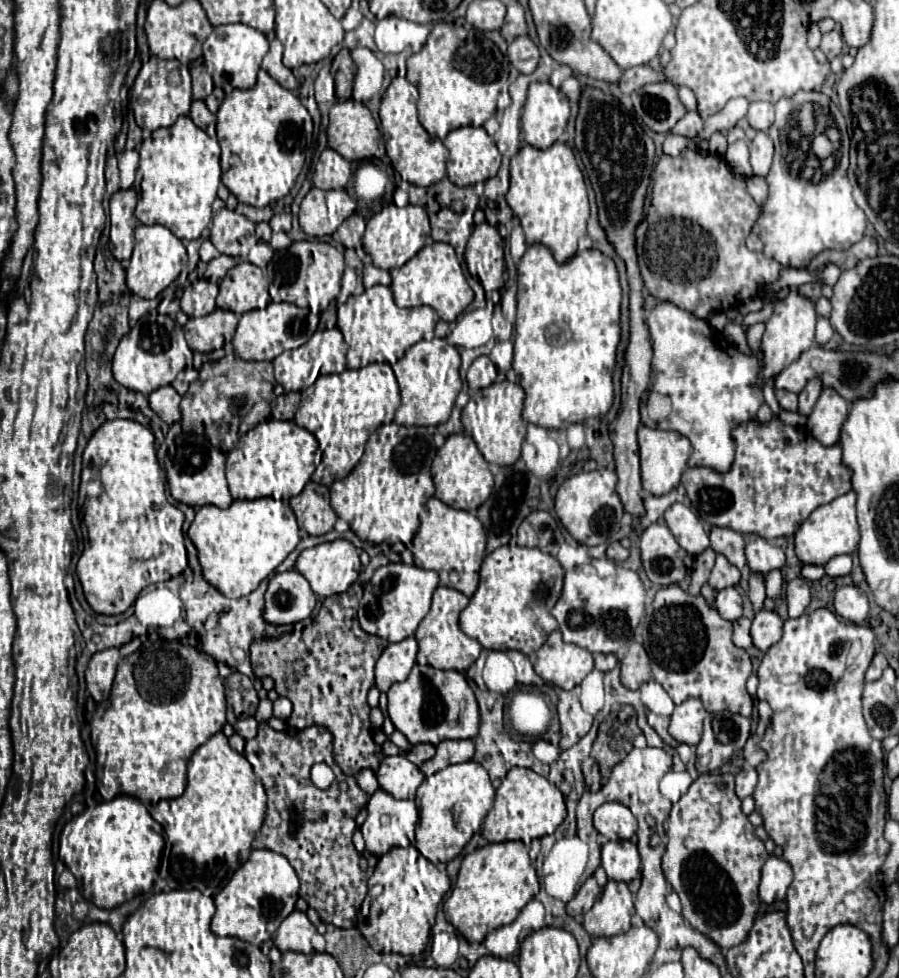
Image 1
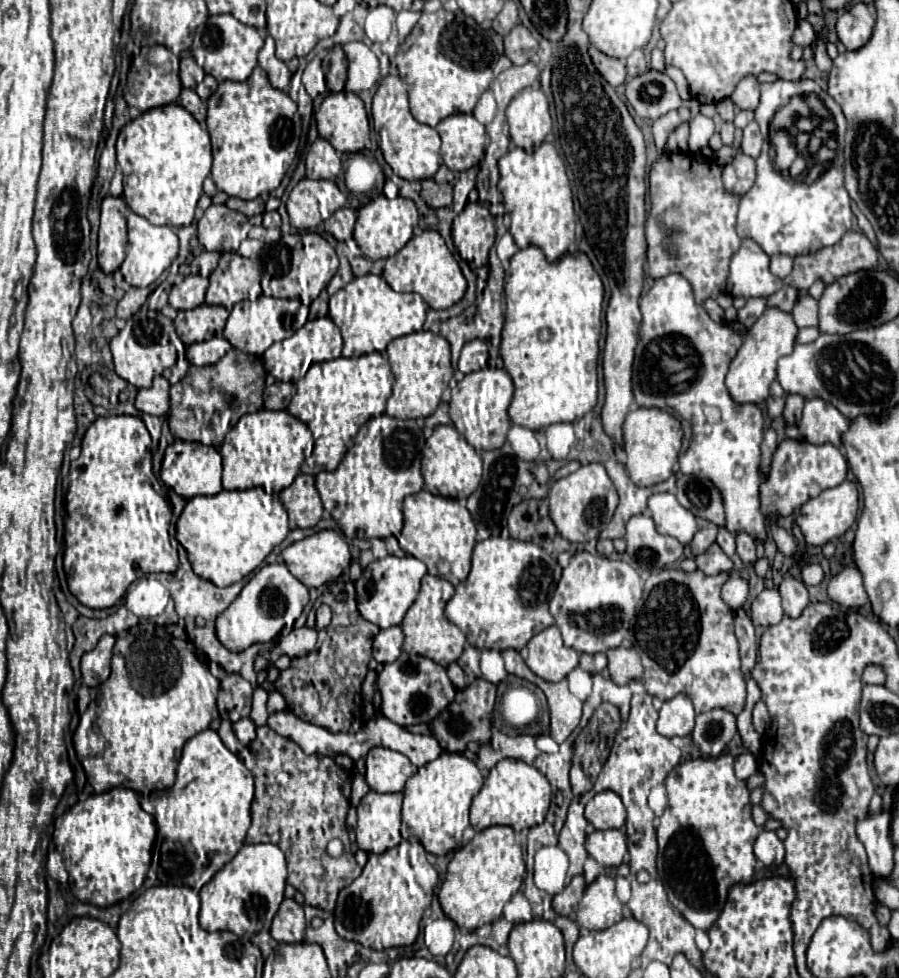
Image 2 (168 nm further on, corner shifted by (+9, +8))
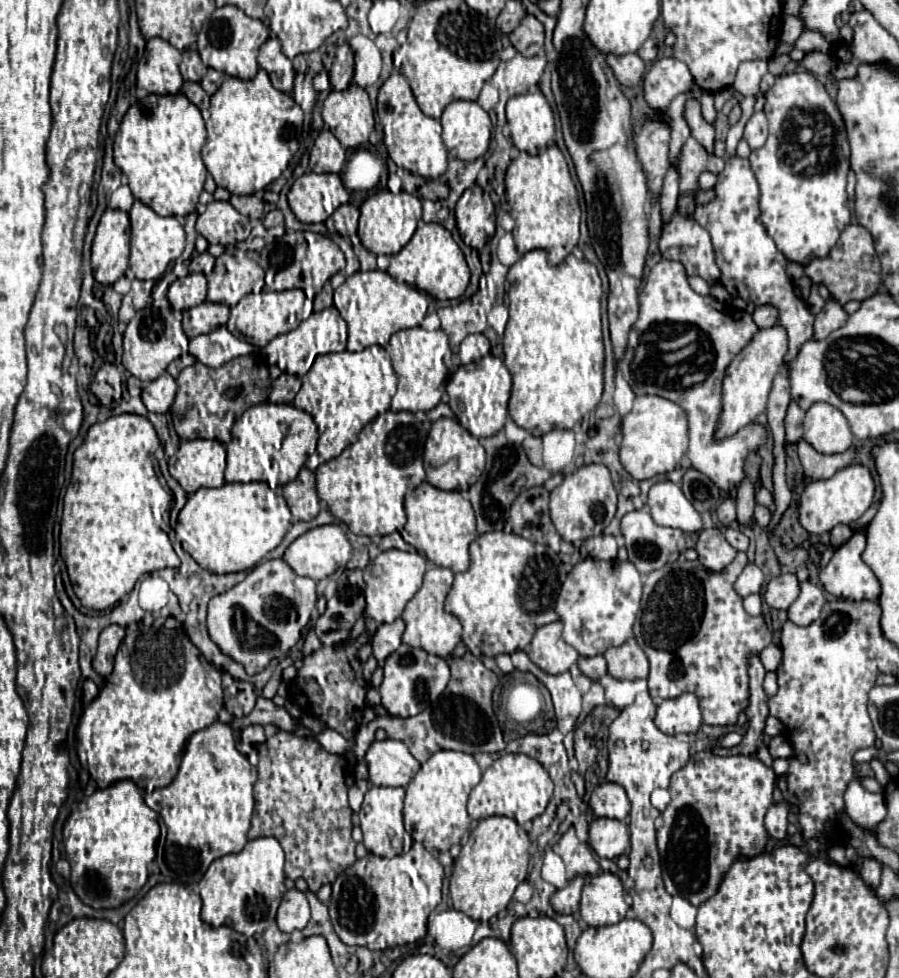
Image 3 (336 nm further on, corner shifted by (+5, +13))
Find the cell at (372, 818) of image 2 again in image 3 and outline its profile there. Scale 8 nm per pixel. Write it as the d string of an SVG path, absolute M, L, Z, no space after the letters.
M370 787L366 791L360 809L360 827L364 833L364 845L370 853L380 857L394 857L407 852L412 846L412 837L402 825L402 801L404 801L402 787Z

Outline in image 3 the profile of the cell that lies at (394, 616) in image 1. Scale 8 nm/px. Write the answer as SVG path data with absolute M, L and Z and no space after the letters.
M400 549L382 551L364 569L366 617L370 617L370 619L374 619L378 623L392 623L394 619L398 619L402 615L406 603L422 587L424 573L426 573L426 559L420 553L416 553L416 551L400 551Z

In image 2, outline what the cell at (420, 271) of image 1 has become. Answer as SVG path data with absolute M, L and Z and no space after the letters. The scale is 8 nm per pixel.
M424 230L422 234L414 236L396 256L390 256L382 276L396 292L418 292L434 310L454 306L466 292L466 278L444 238L436 230Z

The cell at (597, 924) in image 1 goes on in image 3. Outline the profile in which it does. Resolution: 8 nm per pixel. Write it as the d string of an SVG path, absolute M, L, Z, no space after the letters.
M600 873L596 877L586 877L580 915L590 927L614 925L626 917L626 911L626 893L618 875Z

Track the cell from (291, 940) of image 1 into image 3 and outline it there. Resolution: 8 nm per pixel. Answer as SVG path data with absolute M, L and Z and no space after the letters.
M298 889L286 891L278 907L278 929L284 933L292 933L294 929L304 929L308 921L310 921L310 907L306 895Z

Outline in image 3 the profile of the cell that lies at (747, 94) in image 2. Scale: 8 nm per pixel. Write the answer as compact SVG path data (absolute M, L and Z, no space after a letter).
M744 61L738 67L736 81L732 83L732 89L746 97L746 95L758 95L760 93L760 81L768 73L766 61Z

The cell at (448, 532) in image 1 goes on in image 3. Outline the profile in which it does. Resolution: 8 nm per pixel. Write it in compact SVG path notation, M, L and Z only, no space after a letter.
M424 481L414 491L406 493L404 509L408 517L404 525L404 531L408 533L408 537L404 537L406 543L438 567L448 567L454 573L468 569L468 547L476 537L476 517L468 499L458 491L442 491Z

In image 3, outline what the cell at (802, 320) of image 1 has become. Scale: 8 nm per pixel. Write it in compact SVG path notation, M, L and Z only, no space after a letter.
M772 325L768 329L758 329L750 339L750 343L732 359L724 377L724 387L722 387L724 407L722 407L722 419L720 419L720 429L716 431L716 439L734 435L740 427L752 423L766 409L772 381L780 371L786 353L788 353L788 333L782 325Z

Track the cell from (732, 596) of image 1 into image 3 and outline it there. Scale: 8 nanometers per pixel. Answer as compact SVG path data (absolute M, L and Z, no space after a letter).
M748 563L748 565L744 567L744 571L740 573L740 577L736 579L734 591L736 591L740 597L746 597L746 595L750 595L750 593L760 593L762 583L764 583L762 571L760 571L754 563Z

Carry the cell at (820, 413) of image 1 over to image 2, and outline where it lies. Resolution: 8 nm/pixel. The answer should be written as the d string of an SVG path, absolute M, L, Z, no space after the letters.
M822 398L806 400L804 416L800 422L800 434L810 444L832 444L842 446L842 434L848 430L850 422L834 410L830 402L822 402Z

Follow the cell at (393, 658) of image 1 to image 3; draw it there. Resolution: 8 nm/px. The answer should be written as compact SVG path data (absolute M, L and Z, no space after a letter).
M396 619L392 623L382 623L372 637L372 655L378 661L384 661L390 653L394 653L394 649L398 649L402 643L404 629L406 625L402 619Z

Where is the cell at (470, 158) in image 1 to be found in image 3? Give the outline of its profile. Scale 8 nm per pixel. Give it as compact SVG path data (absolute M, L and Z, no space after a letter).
M452 101L442 113L442 141L450 157L474 161L488 151L492 123L476 101Z

